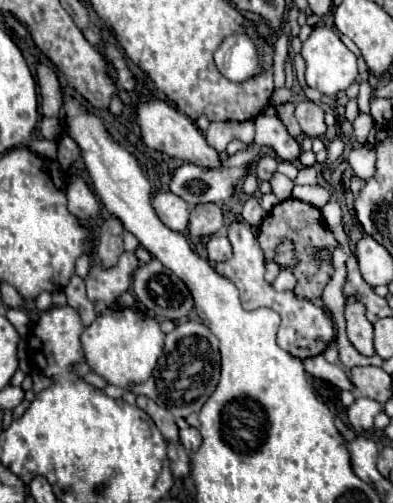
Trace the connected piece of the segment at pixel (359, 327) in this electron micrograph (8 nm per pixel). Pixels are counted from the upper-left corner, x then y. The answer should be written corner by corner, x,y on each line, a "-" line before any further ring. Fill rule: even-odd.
356,294
346,296
344,318
346,318
348,340
352,342
352,346
362,356
372,356
374,354
374,346
372,346
372,324
366,318
366,306
360,302
360,298

